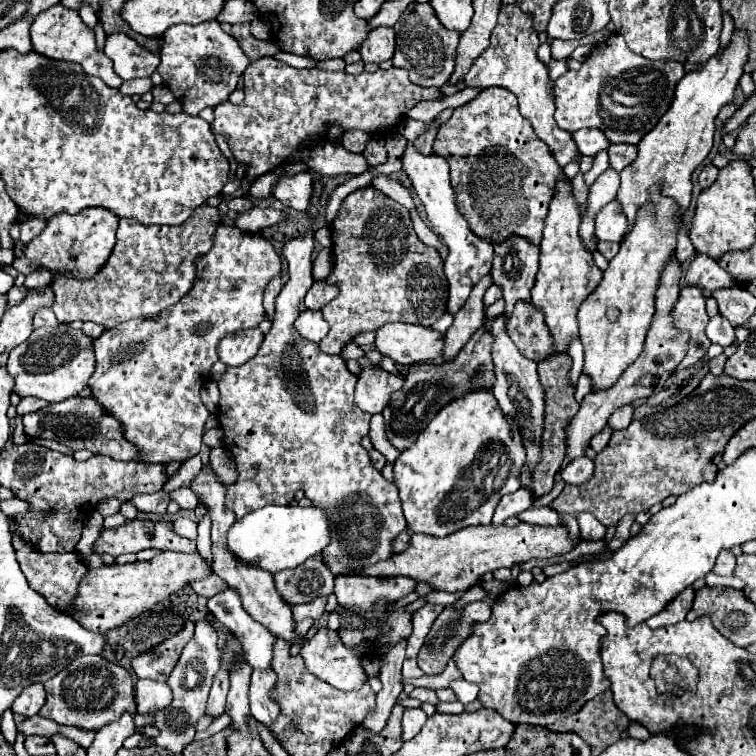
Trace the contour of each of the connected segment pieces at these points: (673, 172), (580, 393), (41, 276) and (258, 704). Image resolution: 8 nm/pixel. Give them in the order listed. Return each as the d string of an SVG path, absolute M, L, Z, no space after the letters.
M734 31L732 41L720 57L712 57L712 61L700 65L698 71L686 73L686 77L680 79L670 109L662 115L658 125L642 137L642 141L638 143L638 157L620 171L622 183L616 201L620 201L620 207L628 217L626 233L630 233L638 209L650 203L652 185L660 187L660 195L672 197L676 201L680 217L686 213L692 195L692 173L712 149L716 129L714 119L720 107L734 99L734 89L738 87L738 79L742 75L742 65L746 59L748 35L744 31Z
M583 373L580 375L578 379L578 383L576 386L575 399L579 404L581 404L583 398L591 392L592 382L590 377L584 375Z
M39 269L34 271L25 278L24 286L28 289L35 289L48 286L52 283L53 277L51 273L46 269Z
M254 669L250 681L250 709L254 719L262 725L270 725L276 719L276 703L270 699L270 691L276 685L276 673L272 669Z

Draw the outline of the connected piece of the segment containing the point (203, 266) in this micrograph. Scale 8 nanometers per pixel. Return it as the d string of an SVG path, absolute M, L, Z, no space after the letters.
M220 225L216 231L214 249L200 257L196 263L198 277L192 293L182 297L176 305L164 309L164 313L146 319L130 319L104 331L94 339L96 369L88 379L92 397L122 425L124 439L136 445L138 463L162 463L162 461L188 461L200 453L204 423L208 409L200 401L200 389L210 381L210 367L218 361L216 347L226 333L258 327L264 319L262 293L268 281L280 273L282 259L274 247L256 233L246 233L236 227Z

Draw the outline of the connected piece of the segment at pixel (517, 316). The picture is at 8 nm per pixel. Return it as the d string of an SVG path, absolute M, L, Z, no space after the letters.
M532 303L516 305L506 331L520 353L532 361L542 361L552 351L552 337L544 325L544 317L540 317L540 311L532 309Z

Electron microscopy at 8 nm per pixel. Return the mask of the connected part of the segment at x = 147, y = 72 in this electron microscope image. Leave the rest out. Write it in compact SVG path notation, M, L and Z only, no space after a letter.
M124 33L108 35L104 43L104 53L112 59L116 75L124 81L150 77L160 63L160 53L152 53Z

